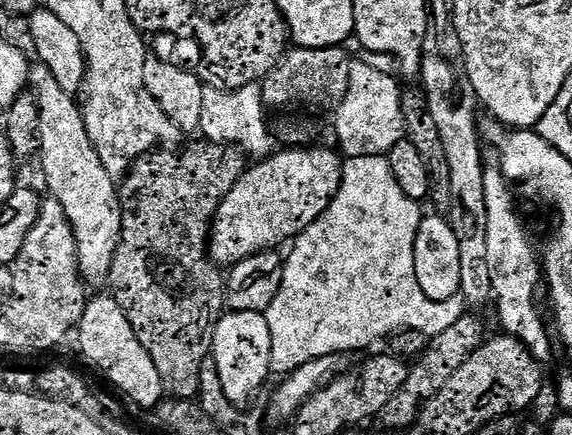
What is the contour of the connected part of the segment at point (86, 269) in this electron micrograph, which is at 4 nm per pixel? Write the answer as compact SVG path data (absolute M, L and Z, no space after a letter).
M41 64L33 65L30 70L30 86L35 93L41 114L38 162L44 169L44 182L48 185L47 193L56 198L58 204L62 204L62 208L66 208L66 220L70 220L70 228L78 244L78 264L85 283L89 287L100 285L103 287L110 276L114 252L118 252L122 232L122 208L117 179L112 178L110 172L106 172L106 168L102 168L102 160L98 160L98 152L94 152L94 144L90 144L90 136L86 136L83 109L73 95L62 90L50 68Z

